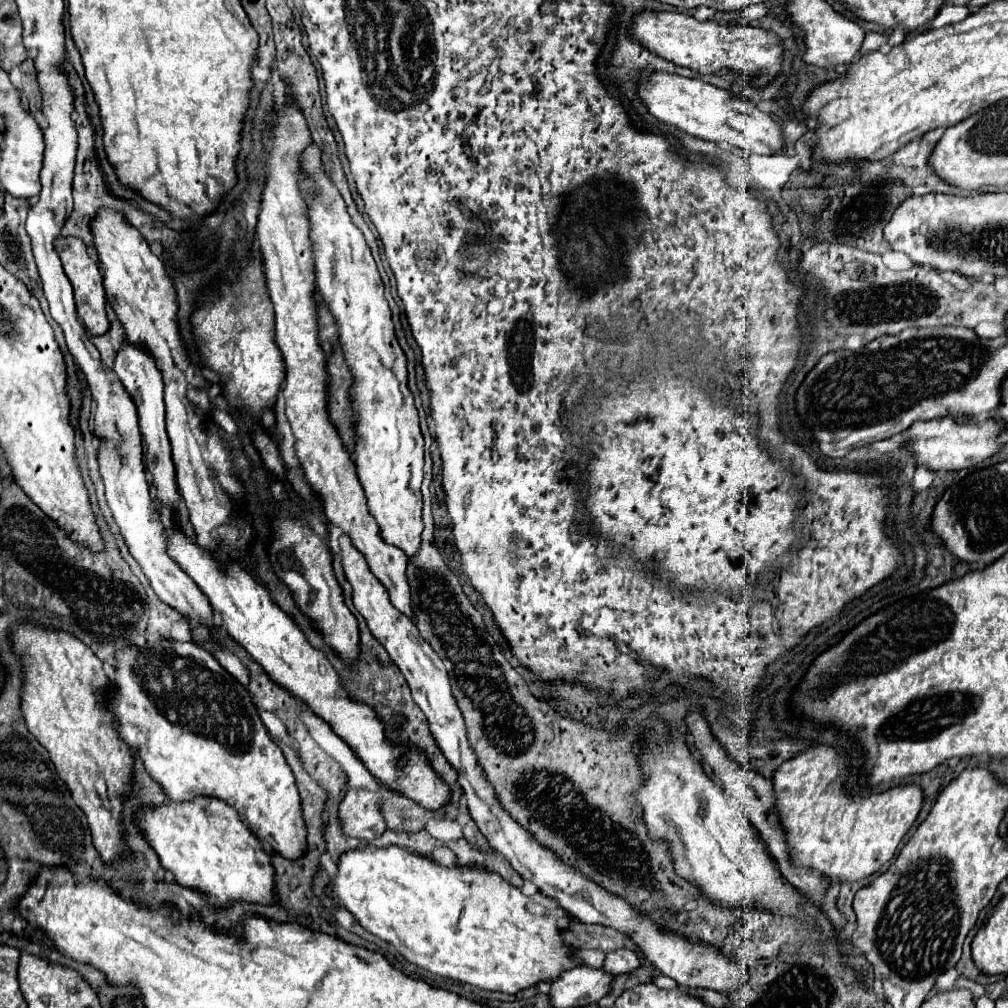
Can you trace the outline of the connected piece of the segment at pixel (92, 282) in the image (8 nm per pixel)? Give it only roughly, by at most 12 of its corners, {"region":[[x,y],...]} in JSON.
{"region":[[59,237],[77,315],[93,335],[109,329],[99,265],[77,237]]}

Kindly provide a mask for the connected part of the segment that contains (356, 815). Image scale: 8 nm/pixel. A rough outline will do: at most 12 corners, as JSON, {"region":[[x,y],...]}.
{"region":[[349,789],[339,805],[341,831],[373,841],[385,821],[379,797]]}

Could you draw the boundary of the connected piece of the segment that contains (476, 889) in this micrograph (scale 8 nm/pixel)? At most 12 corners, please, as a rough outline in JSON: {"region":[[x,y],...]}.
{"region":[[401,847],[325,893],[409,963],[517,993],[579,965],[567,915]]}

